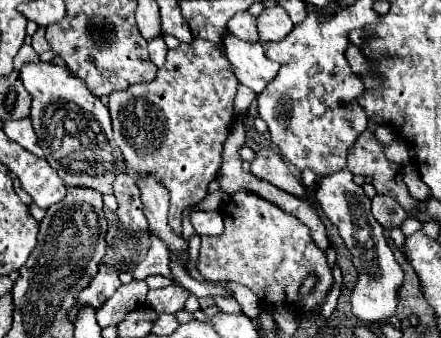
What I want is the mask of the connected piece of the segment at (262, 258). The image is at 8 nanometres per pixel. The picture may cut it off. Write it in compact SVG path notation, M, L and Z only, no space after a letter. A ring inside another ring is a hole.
M236 193L236 197L232 197L230 203L220 209L220 213L224 217L224 233L218 237L202 237L200 257L196 261L196 269L200 271L200 275L212 283L218 283L218 279L222 279L244 285L252 289L258 297L262 299L266 297L266 305L282 303L296 307L306 317L316 317L318 307L324 301L324 295L328 295L332 287L332 269L326 263L326 255L314 245L308 227L296 217L284 213L282 209L276 209L276 205L268 205L268 201L260 201L260 197L252 197L252 193ZM308 273L316 273L318 283L310 295L300 297L298 289Z

